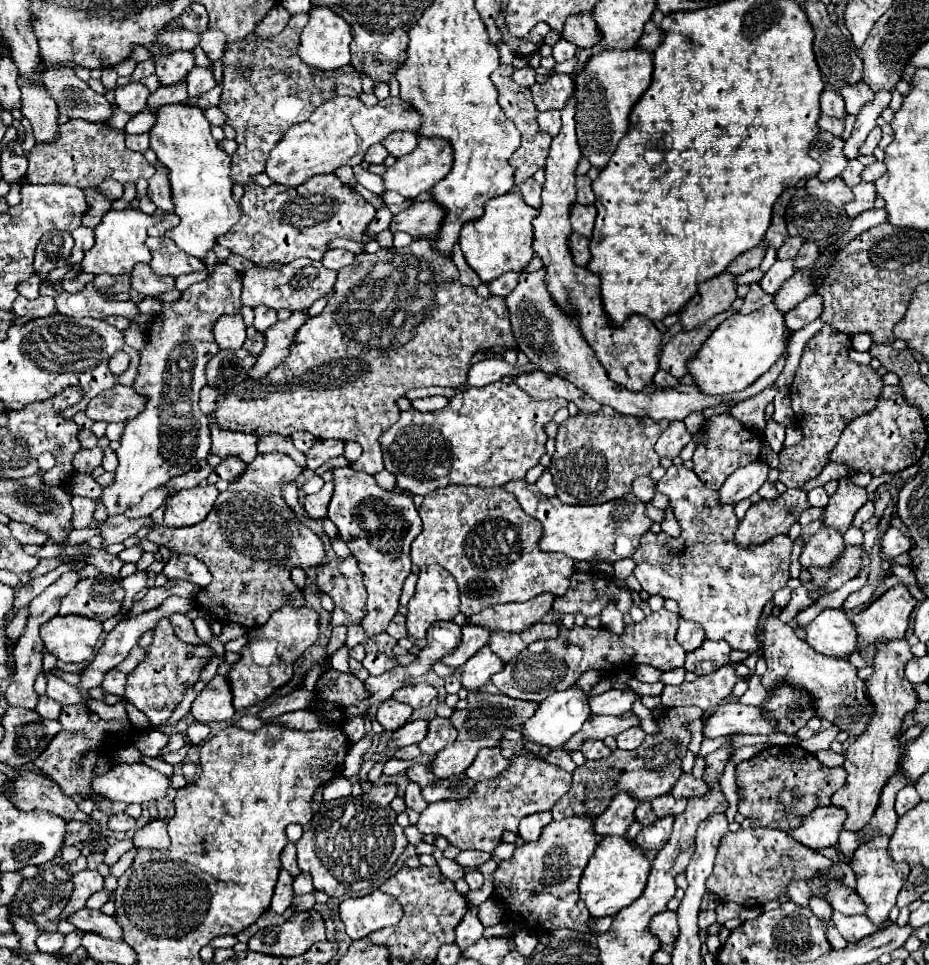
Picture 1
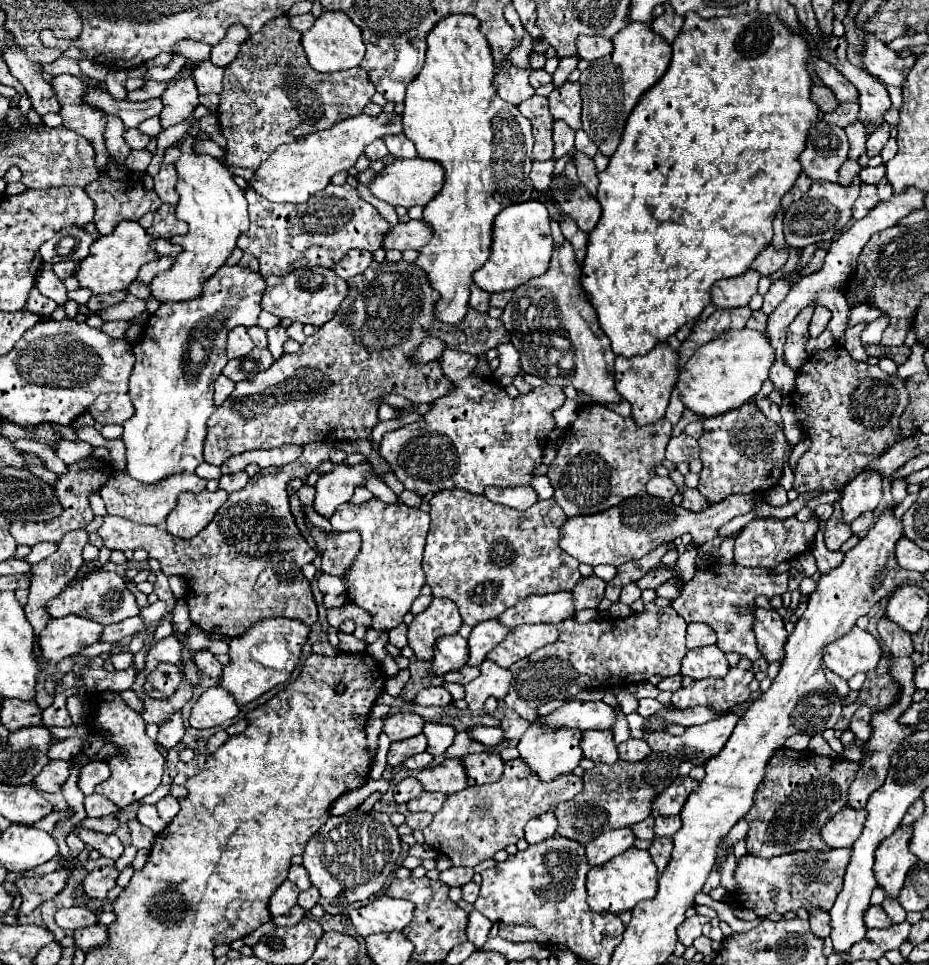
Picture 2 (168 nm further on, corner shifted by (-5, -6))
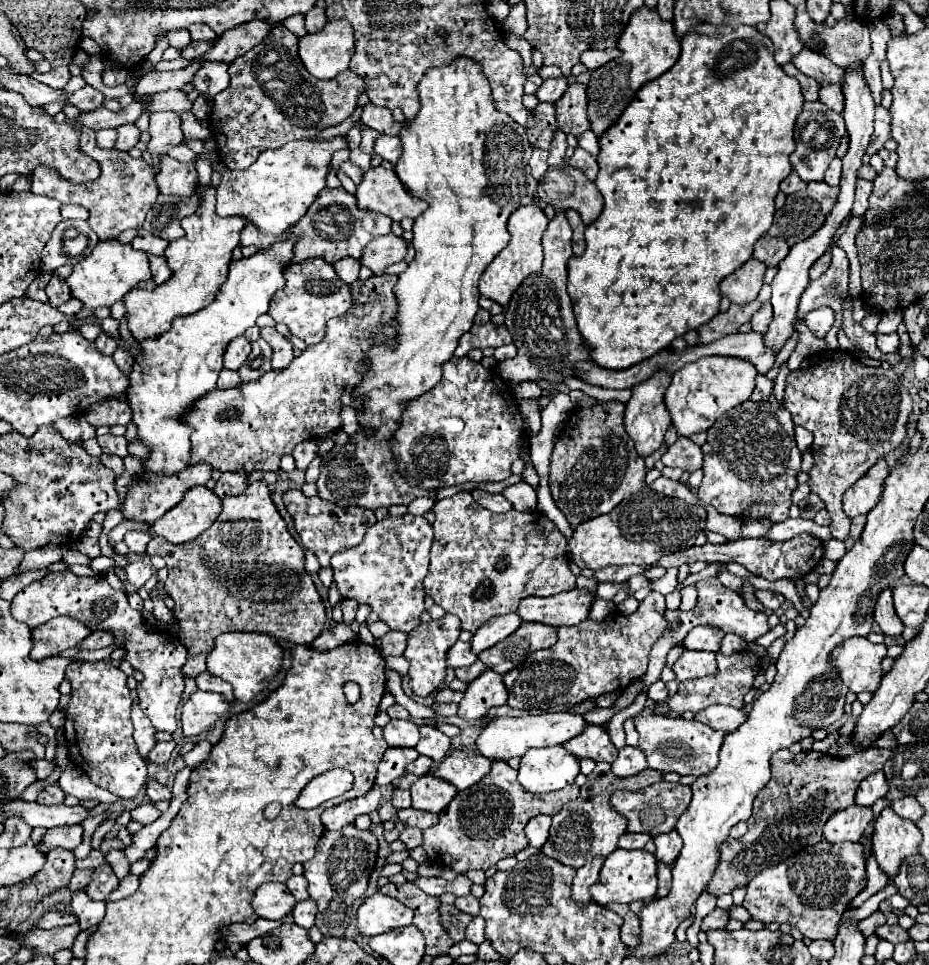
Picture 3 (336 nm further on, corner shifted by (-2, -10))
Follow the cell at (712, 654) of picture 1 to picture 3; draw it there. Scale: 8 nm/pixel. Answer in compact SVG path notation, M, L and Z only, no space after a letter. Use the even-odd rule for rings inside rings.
M684 649L682 657L672 665L672 671L678 681L706 677L716 671L716 657L708 651L690 651Z

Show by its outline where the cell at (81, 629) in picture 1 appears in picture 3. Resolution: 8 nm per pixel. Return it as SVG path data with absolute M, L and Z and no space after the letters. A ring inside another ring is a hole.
M54 617L44 625L32 629L32 659L44 659L58 655L66 649L76 647L82 639L90 635L90 629L84 623L78 623L72 617Z

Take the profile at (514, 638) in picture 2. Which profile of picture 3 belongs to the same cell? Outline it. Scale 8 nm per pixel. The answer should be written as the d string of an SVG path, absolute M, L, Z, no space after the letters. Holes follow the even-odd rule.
M524 621L516 633L496 643L494 647L482 651L480 661L486 663L492 671L504 675L510 669L518 667L530 653L546 649L556 643L556 629L542 623Z

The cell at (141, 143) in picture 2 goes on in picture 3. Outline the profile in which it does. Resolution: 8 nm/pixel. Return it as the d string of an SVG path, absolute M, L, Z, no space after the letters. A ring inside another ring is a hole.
M134 123L120 125L116 131L118 131L118 139L116 139L114 147L118 151L130 151L140 141L140 129Z

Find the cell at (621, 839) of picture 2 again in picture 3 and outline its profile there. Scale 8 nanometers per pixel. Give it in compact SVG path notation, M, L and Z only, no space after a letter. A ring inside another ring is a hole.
M594 859L576 871L574 883L572 883L572 897L580 907L586 907L592 903L588 889L590 889L590 885L594 885L598 881L598 873L600 873L602 863L604 863L604 859Z

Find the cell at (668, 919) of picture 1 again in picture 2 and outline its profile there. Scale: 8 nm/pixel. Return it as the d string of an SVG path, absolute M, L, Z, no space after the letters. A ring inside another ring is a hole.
M693 915L693 917L685 919L685 921L677 927L677 937L679 937L679 941L681 941L685 947L689 947L689 945L701 935L701 929L703 929L705 923L709 923L709 917Z

